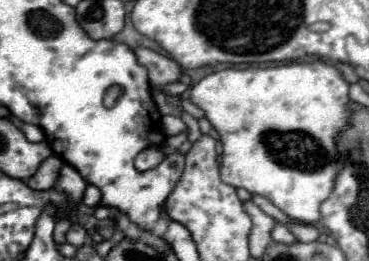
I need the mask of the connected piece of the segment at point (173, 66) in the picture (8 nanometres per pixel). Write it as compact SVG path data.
M135 48L135 54L137 54L139 64L147 66L147 70L149 70L149 82L151 82L153 94L155 94L153 98L161 114L181 116L182 110L169 104L165 93L163 93L163 88L167 84L173 84L183 76L181 66L175 60L171 60L171 58L163 56L163 54L157 54L157 52L149 50L149 48Z

